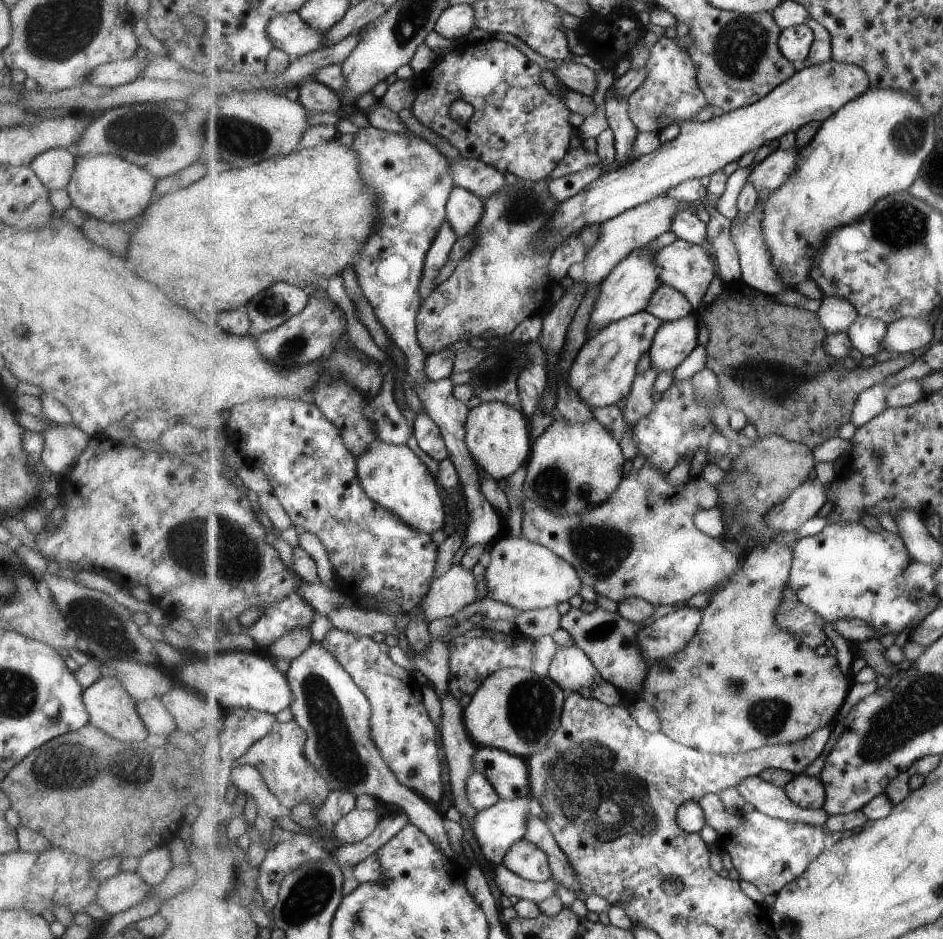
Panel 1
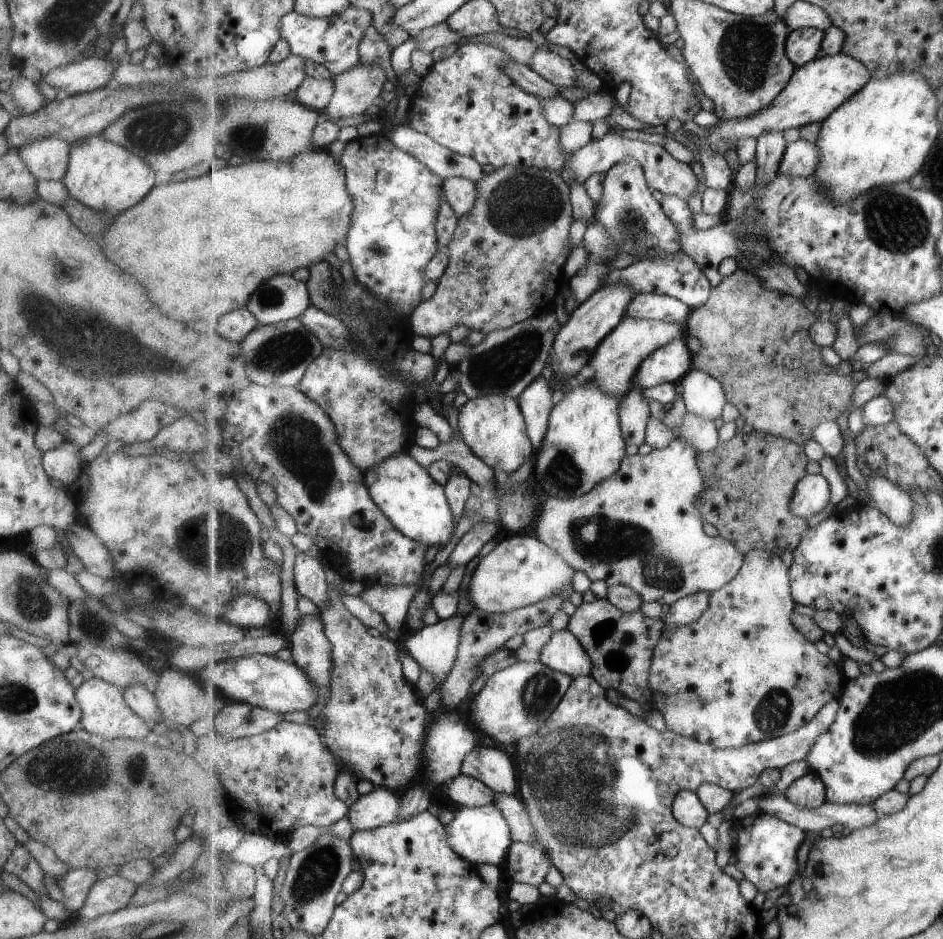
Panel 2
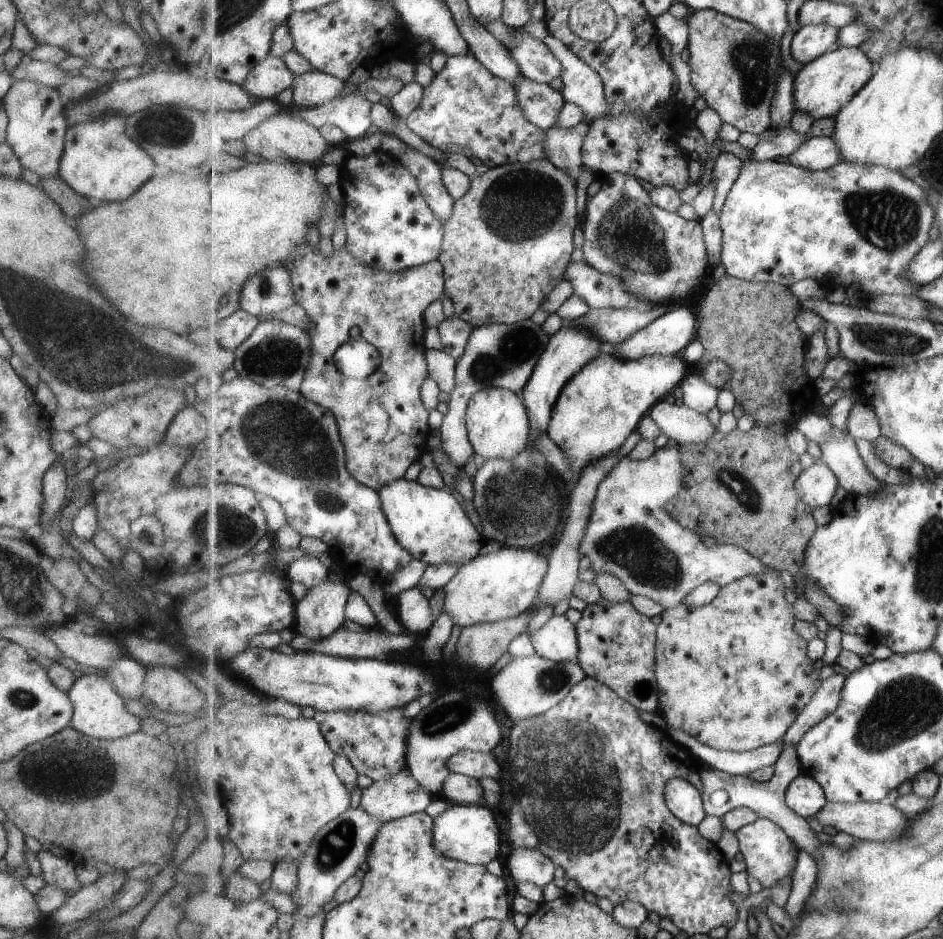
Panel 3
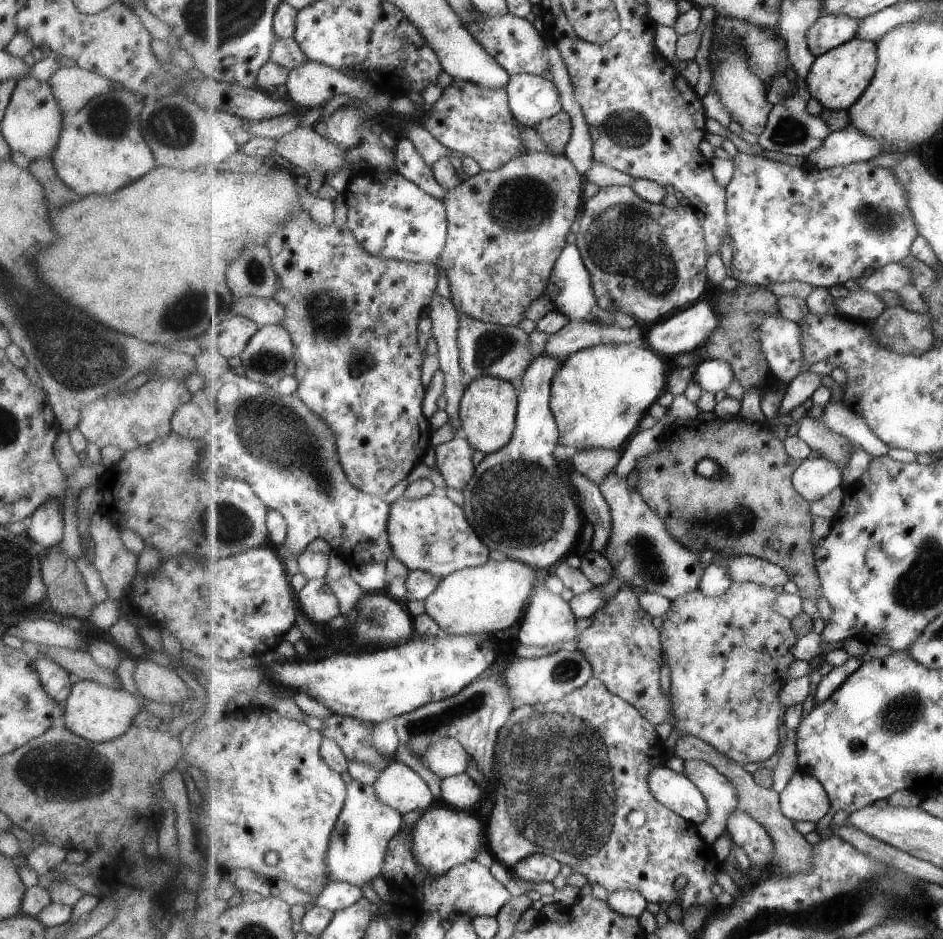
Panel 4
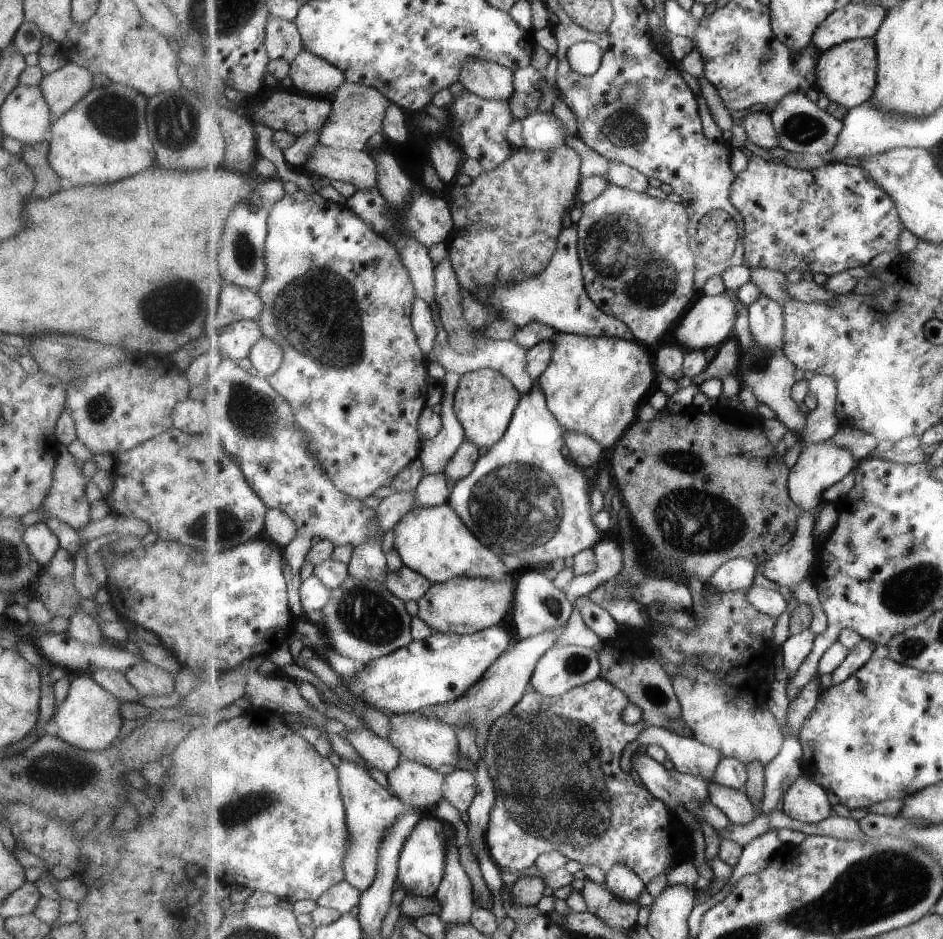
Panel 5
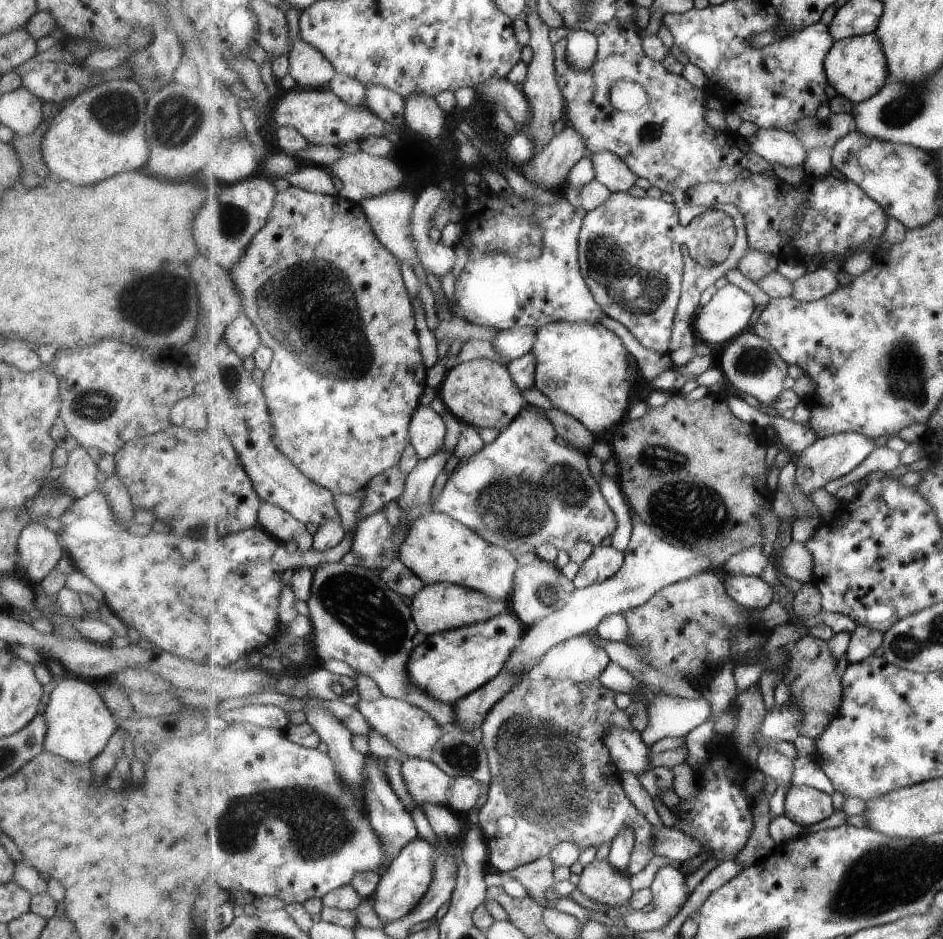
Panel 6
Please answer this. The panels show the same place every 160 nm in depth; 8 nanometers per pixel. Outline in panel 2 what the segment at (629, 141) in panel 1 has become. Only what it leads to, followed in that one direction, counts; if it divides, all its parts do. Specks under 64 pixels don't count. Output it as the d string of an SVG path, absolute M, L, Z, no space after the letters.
M633 157L620 160L608 172L603 196L597 203L596 220L610 232L617 250L637 256L635 261L674 255L674 252L681 251L679 242L675 240L677 233L681 232L664 211L659 195L650 189L643 165Z

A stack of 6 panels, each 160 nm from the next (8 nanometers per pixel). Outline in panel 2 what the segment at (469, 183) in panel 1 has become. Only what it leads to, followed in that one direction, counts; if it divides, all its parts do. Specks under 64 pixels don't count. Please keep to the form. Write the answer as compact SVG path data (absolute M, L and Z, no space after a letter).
M405 126L396 131L390 128L385 130L394 136L395 144L401 150L418 155L421 162L444 179L463 177L477 184L485 176L482 164L479 164L474 158L454 153L449 148L435 142L430 136L417 136Z

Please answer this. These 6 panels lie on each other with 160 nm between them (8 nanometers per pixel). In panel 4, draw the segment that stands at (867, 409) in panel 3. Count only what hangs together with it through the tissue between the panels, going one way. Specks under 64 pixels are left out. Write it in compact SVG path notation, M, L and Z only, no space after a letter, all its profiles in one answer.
M829 402L820 417L833 432L847 436L859 448L865 448L874 457L889 454L891 448L867 426L863 416L857 416L843 402Z

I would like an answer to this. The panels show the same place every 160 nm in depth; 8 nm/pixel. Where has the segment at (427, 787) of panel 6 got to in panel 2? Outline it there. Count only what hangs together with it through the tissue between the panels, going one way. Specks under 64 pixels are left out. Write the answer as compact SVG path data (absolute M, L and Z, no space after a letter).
M374 786L370 793L361 795L347 816L353 832L370 831L400 820L402 801L400 792Z

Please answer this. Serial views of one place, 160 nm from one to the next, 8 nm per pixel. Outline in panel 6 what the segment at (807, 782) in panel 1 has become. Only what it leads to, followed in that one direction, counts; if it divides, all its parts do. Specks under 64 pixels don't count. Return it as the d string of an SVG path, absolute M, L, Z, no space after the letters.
M799 785L791 787L786 794L783 815L802 828L823 822L837 812L829 792Z

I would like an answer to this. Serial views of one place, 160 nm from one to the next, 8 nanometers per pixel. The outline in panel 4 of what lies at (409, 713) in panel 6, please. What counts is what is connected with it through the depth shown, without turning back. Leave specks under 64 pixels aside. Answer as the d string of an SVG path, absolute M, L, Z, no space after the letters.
M447 736L439 742L433 742L420 760L425 767L443 780L466 773L471 757L457 738Z

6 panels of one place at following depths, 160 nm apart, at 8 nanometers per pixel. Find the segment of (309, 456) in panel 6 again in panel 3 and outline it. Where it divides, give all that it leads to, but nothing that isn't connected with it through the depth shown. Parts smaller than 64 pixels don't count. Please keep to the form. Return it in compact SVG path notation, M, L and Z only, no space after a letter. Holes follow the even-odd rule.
M299 245L291 256L288 256L285 264L283 266L291 273L292 284L296 292L296 304L305 307L305 310L309 313L312 322L305 329L312 338L312 359L309 363L309 368L306 370L306 375L301 385L301 392L307 397L307 400L316 402L323 406L323 408L328 408L332 413L334 413L335 418L338 420L340 435L342 436L342 441L344 447L346 448L346 463L349 469L349 472L363 484L374 488L377 492L378 490L387 483L392 483L394 480L402 479L405 476L405 472L409 470L409 466L413 462L419 461L423 453L427 451L429 446L428 441L431 438L433 430L429 426L429 408L425 408L423 404L423 398L421 398L421 386L425 382L425 378L430 376L430 368L428 367L426 350L425 347L425 310L429 308L429 304L433 300L441 299L441 296L444 297L446 290L446 276L444 272L443 263L437 259L428 263L425 263L422 267L408 268L406 271L401 272L389 272L389 271L380 271L379 269L373 268L371 265L365 264L346 248L344 245L340 251L335 251L330 257L323 256L321 252L313 250L311 246ZM351 334L359 334L359 337L369 341L371 344L374 344L382 356L382 364L379 367L379 370L376 370L373 375L369 378L356 379L349 378L341 372L335 362L335 352L341 348L342 344L345 344L347 341L350 341L356 336L351 336Z

